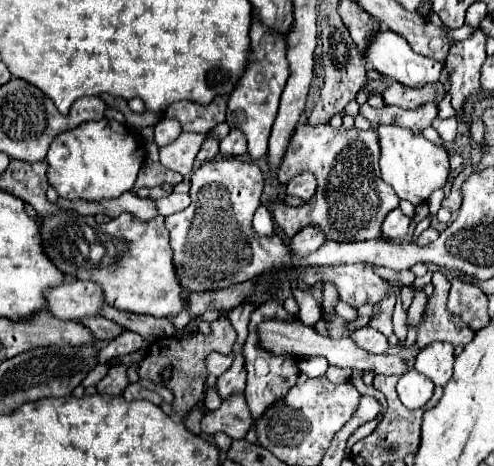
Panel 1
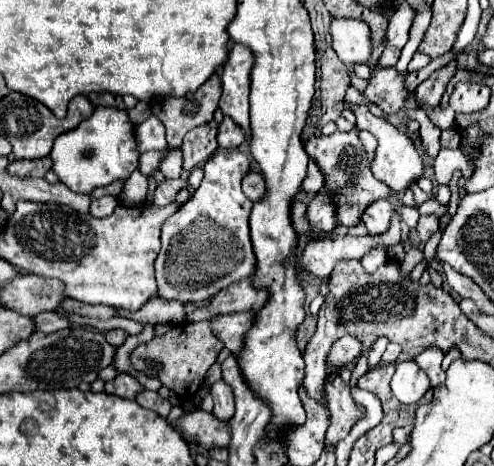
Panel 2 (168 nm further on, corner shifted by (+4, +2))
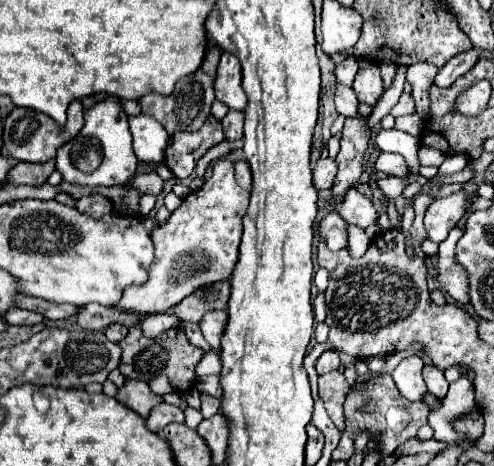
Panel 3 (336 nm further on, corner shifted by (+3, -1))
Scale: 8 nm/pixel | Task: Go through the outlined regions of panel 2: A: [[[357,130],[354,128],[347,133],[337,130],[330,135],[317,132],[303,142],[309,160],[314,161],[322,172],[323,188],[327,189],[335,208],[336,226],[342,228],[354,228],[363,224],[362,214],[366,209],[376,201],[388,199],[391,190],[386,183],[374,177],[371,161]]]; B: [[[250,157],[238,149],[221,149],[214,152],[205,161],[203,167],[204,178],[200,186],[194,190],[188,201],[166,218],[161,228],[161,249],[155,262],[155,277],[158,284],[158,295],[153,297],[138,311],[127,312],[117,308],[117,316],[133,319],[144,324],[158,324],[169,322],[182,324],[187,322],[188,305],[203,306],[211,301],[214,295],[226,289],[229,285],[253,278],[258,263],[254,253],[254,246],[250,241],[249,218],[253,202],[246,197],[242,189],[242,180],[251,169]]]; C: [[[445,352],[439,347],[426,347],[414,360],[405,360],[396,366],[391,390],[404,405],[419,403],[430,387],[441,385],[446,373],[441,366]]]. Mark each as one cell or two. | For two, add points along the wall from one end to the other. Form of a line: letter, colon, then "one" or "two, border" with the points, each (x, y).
A: one
B: two, border (156, 296), (178, 299), (188, 304)
C: two, border (412, 360), (427, 376), (431, 386)

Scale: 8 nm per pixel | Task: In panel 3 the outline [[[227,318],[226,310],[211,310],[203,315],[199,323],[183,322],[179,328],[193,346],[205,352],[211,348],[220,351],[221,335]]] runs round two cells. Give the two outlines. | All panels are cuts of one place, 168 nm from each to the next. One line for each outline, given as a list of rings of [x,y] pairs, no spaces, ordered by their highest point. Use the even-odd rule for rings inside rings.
[[[211,310],[203,315],[198,323],[204,339],[213,350],[220,351],[221,335],[227,318],[226,310]]]
[[[183,322],[180,324],[179,328],[183,331],[189,343],[193,346],[198,348],[200,347],[205,352],[208,352],[209,349],[211,349],[211,346],[209,346],[207,340],[204,339],[204,336],[202,335],[203,333],[201,332],[198,323]]]

